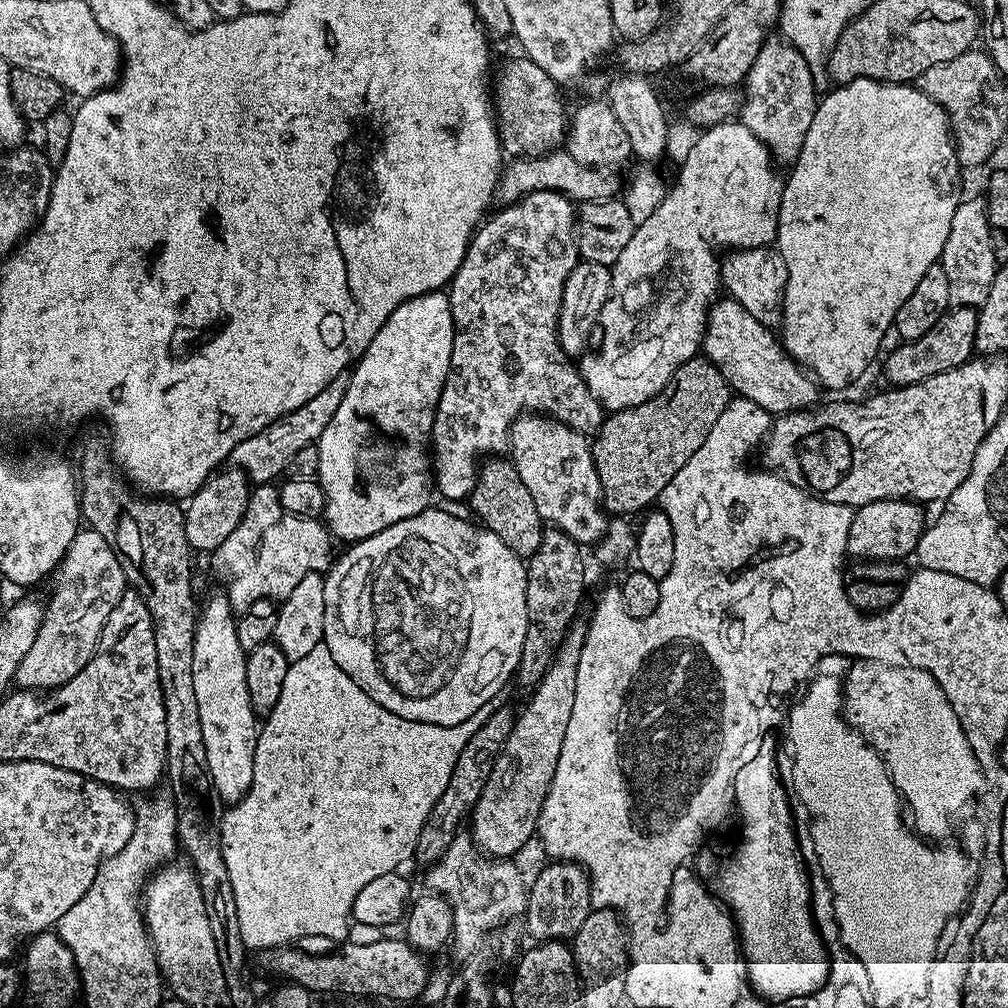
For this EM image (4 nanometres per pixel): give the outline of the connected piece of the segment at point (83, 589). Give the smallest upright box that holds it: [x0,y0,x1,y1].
[15,530,126,690]

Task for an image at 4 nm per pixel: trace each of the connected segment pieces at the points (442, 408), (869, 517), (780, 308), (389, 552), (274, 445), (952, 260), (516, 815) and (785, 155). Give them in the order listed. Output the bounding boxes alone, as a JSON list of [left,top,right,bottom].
[[430,190,606,502],[848,500,926,561],[720,246,788,330],[323,506,528,728],[231,379,345,486],[938,199,998,309],[470,618,588,858],[738,38,818,165]]

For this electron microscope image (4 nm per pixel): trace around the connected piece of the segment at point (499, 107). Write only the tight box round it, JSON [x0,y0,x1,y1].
[494,54,570,158]

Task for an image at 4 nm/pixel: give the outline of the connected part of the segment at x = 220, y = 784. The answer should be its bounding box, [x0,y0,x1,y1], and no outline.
[194,595,258,805]

